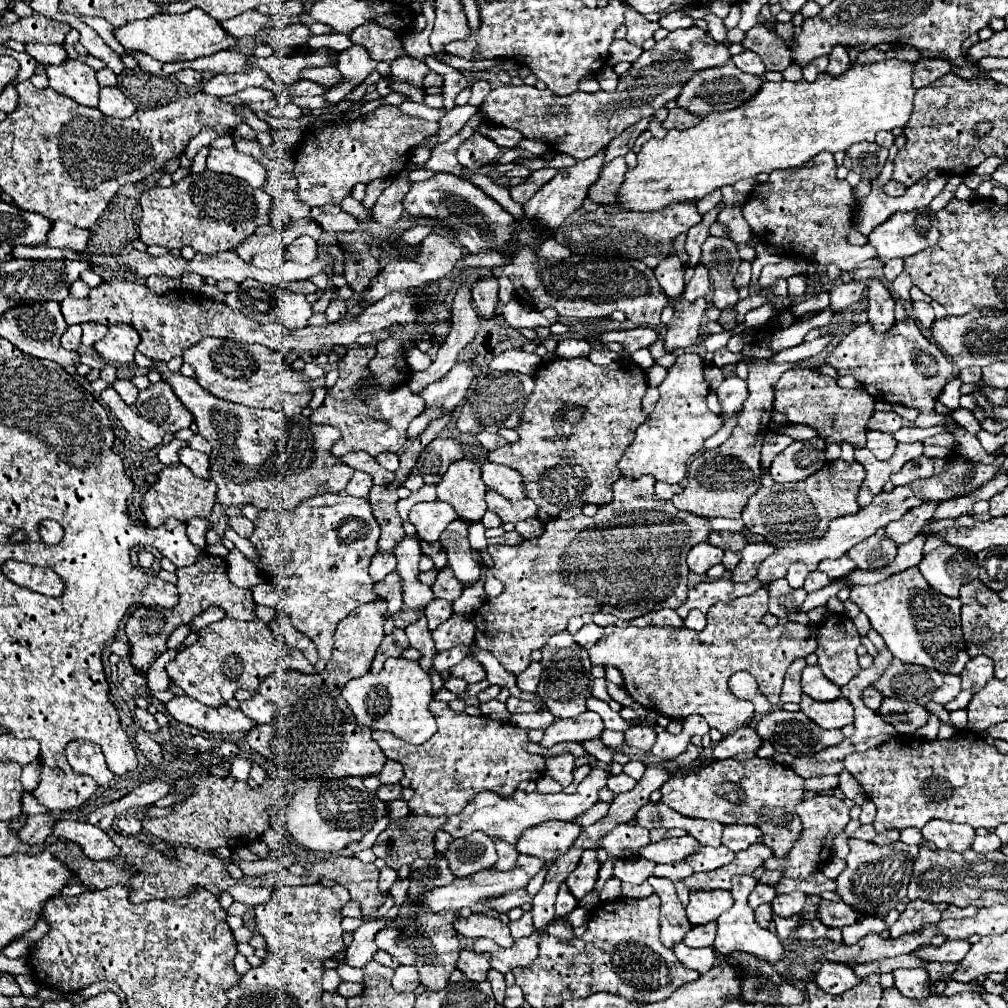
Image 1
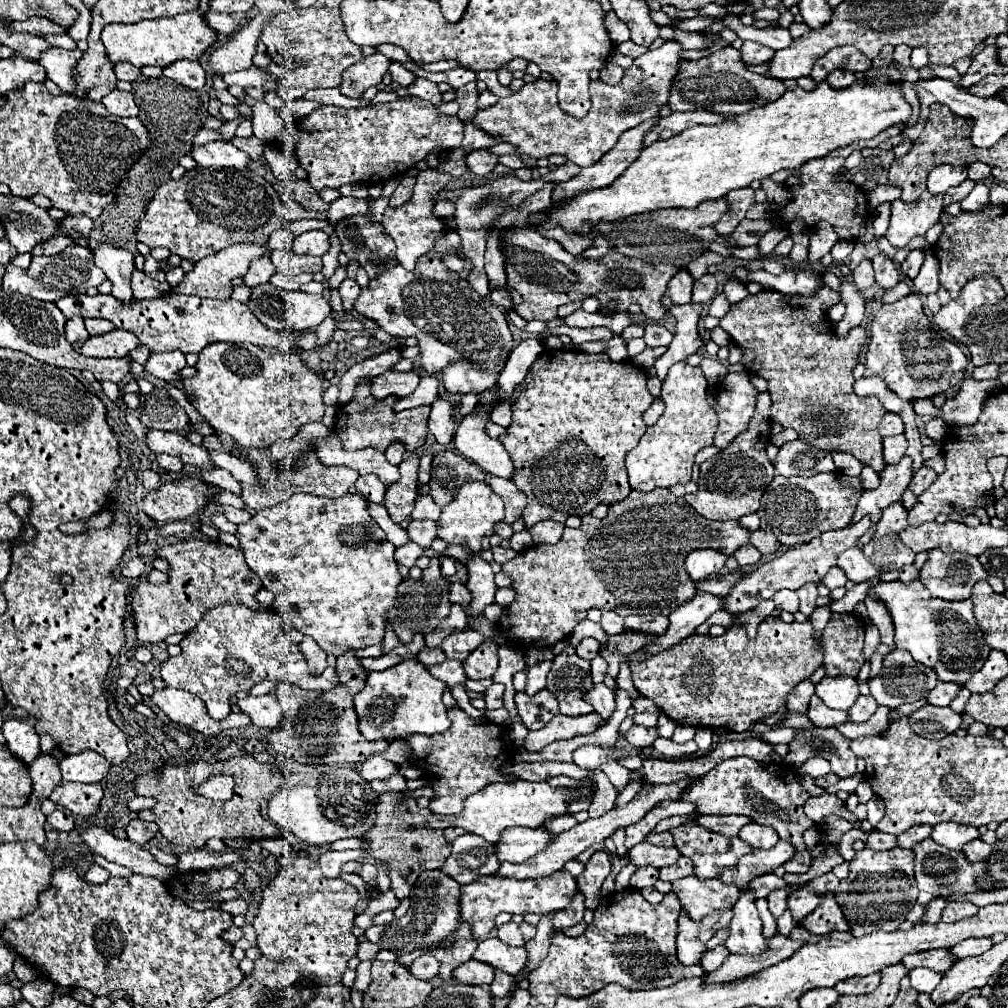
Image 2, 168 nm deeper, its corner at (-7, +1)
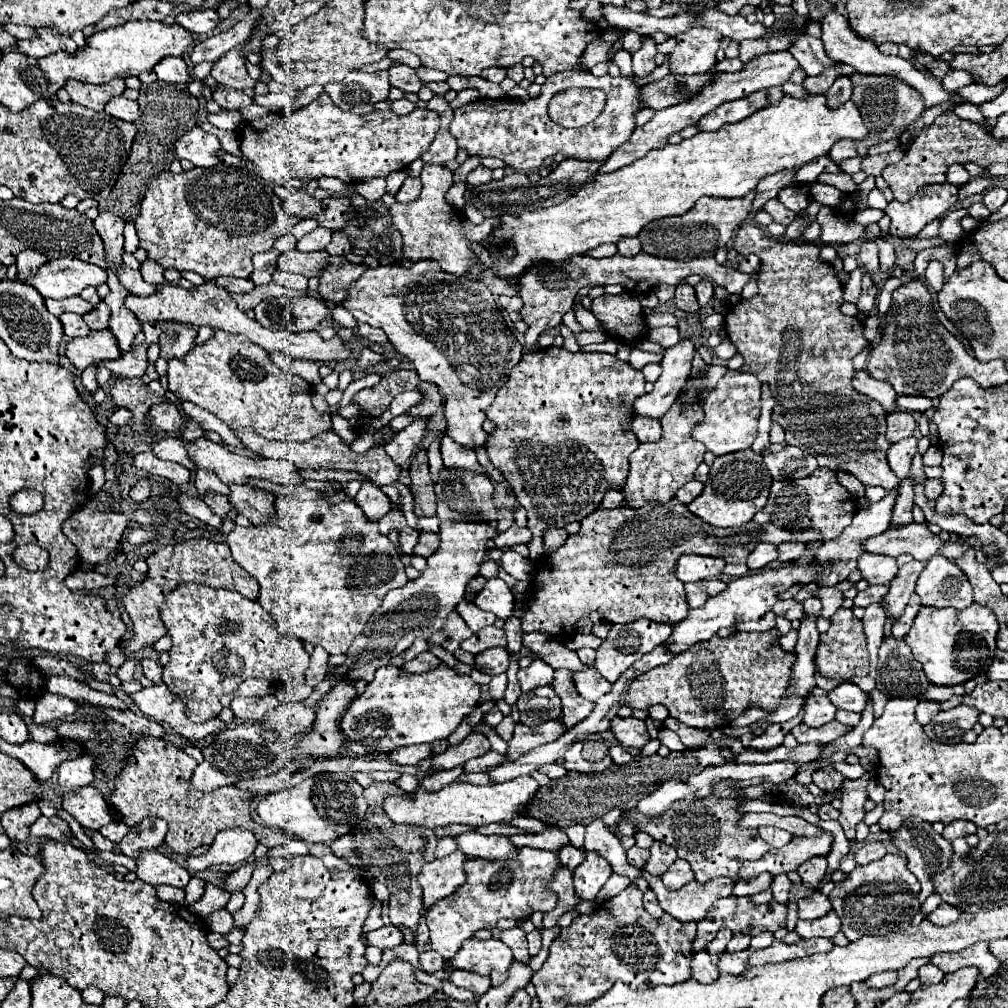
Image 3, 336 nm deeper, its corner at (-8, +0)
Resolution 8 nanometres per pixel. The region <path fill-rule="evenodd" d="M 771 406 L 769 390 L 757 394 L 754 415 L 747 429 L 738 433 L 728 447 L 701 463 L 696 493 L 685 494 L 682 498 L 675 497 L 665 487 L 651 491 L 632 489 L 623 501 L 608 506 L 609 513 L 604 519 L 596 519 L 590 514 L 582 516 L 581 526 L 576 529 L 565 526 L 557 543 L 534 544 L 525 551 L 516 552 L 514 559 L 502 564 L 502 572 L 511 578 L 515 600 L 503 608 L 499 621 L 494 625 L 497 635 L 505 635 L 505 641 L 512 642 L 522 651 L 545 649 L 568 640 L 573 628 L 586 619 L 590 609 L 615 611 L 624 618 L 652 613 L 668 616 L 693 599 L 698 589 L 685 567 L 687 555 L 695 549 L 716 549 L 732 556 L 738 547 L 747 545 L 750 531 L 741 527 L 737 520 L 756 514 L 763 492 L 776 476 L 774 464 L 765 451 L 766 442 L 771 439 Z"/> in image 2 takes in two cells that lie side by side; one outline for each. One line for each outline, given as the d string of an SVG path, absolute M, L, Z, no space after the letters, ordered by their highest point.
M769 390L757 394L756 406L753 418L749 422L749 426L742 433L735 436L735 440L719 450L714 457L707 459L700 466L700 475L698 480L698 488L696 493L685 494L684 499L696 513L707 519L724 521L738 520L740 517L756 514L760 507L760 500L766 487L771 483L771 480L776 476L774 464L770 462L766 455L766 442L771 439L771 397Z
M656 487L651 491L640 491L640 489L632 489L629 495L609 505L609 513L604 519L596 519L592 515L582 516L581 526L576 529L565 526L563 530L563 536L557 543L554 544L534 544L525 548L525 551L516 552L514 559L507 560L506 563L502 564L502 572L511 578L511 587L515 591L515 600L512 601L508 607L503 608L499 621L494 625L497 635L505 635L505 641L510 641L514 646L518 646L522 651L530 650L534 648L550 648L553 647L559 641L568 640L569 636L572 635L573 628L577 626L582 619L586 619L587 611L590 609L600 609L600 611L615 611L620 617L627 617L628 615L650 615L652 613L663 614L665 616L670 615L677 609L677 607L690 601L695 597L698 589L696 588L696 582L691 580L687 568L685 567L685 558L695 551L695 549L716 549L722 551L723 554L729 556L733 555L733 552L743 545L748 544L748 536L750 531L747 531L738 523L737 520L712 520L704 518L703 516L696 513L691 505L688 505L684 498L675 497L668 488Z

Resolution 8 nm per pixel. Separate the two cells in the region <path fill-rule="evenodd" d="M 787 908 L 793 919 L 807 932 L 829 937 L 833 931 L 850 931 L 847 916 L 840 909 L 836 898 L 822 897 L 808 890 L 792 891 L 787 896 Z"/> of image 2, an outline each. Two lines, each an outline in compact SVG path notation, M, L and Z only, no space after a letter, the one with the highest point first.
M798 890L792 891L786 900L787 908L791 911L793 919L799 923L807 918L807 915L810 915L816 907L819 907L823 897L808 890Z
M823 897L819 907L816 907L799 924L806 927L807 932L816 936L829 937L833 931L850 931L849 920L837 904L836 898Z

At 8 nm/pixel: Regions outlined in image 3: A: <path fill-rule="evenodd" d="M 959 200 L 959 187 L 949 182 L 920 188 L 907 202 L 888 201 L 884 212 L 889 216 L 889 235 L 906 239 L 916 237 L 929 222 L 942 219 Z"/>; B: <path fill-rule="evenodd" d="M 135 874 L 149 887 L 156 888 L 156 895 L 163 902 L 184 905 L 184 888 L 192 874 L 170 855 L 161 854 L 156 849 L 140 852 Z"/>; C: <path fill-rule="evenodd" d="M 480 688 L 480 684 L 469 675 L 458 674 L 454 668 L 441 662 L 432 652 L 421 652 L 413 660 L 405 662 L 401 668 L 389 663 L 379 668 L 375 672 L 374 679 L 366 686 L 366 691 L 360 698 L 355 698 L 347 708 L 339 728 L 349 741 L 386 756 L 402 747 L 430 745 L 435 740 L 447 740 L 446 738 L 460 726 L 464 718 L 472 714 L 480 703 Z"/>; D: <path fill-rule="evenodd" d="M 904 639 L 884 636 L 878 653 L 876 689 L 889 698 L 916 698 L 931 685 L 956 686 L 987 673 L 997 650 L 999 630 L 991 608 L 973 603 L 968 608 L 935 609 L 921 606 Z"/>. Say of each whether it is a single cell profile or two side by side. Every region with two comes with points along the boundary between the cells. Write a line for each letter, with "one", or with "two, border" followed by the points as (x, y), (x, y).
A: one
B: two, border (155, 887), (167, 883), (183, 889)
C: two, border (442, 662), (436, 667), (422, 672), (409, 673), (400, 670)
D: two, border (904, 639), (918, 662), (930, 685)

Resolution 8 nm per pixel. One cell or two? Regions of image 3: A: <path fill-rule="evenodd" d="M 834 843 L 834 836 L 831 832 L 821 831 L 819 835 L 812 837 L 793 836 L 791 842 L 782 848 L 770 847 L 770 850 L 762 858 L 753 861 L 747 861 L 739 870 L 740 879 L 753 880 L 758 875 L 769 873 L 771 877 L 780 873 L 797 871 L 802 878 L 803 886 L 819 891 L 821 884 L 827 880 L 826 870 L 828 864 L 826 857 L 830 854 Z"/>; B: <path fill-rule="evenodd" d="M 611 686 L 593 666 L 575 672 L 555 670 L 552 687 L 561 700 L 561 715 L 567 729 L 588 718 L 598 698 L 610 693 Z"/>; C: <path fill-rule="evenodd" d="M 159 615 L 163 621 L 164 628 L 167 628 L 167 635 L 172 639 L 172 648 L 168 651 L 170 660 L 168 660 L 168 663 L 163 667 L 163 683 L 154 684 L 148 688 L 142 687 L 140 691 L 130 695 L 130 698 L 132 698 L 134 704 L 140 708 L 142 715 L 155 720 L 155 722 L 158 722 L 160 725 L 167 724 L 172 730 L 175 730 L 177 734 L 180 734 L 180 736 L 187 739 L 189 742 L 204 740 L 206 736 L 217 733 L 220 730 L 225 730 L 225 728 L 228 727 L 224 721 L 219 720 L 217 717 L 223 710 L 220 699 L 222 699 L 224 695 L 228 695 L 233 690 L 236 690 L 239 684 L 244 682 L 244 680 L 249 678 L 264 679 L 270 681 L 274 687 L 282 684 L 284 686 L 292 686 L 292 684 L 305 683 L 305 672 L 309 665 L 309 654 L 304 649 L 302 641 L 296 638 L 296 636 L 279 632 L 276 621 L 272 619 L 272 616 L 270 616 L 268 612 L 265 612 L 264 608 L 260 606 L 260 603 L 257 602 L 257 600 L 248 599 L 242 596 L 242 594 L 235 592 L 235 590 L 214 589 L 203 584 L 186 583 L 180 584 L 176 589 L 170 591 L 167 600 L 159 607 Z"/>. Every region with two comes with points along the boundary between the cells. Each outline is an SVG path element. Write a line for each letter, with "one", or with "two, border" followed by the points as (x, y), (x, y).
A: two, border (825, 857), (817, 855), (810, 858), (802, 863), (797, 870)
B: two, border (573, 672), (571, 674), (571, 681), (574, 687), (586, 699), (595, 702)
C: two, border (163, 682), (183, 705), (184, 714), (190, 720), (202, 722), (212, 717), (217, 717)

